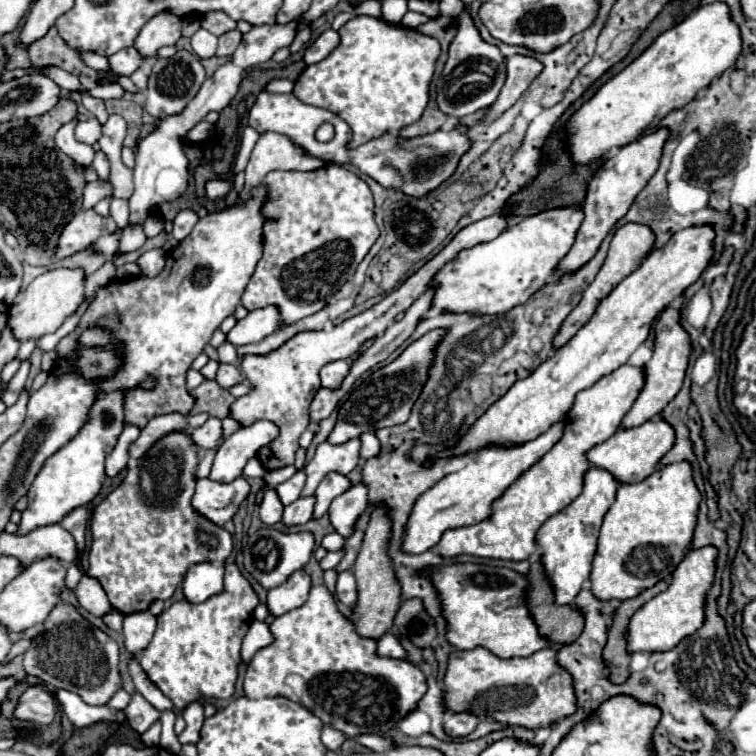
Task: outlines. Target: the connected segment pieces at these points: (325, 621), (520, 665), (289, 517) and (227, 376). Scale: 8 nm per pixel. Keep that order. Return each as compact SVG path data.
M313 586L309 590L307 602L301 608L275 618L269 630L273 634L273 642L261 648L247 666L243 682L245 696L247 698L285 696L305 706L323 724L343 732L347 738L355 738L367 732L377 734L389 732L403 716L415 710L417 702L427 692L425 676L415 664L395 658L379 658L375 654L375 642L355 634L355 626L351 626L349 618L341 616L331 592L325 586Z
M551 646L527 656L527 658L495 658L495 654L487 654L483 648L473 650L453 650L447 658L447 672L443 678L443 702L445 708L451 712L469 712L479 718L489 716L499 724L507 726L551 726L553 722L569 716L575 712L575 690L571 676L555 662L557 650Z
M297 498L291 506L285 508L283 512L283 524L285 526L299 526L311 520L311 506L315 504L315 498Z
M219 364L215 382L217 382L219 386L223 386L223 388L229 388L229 386L233 386L233 384L243 382L243 376L241 376L241 370L239 370L235 364Z

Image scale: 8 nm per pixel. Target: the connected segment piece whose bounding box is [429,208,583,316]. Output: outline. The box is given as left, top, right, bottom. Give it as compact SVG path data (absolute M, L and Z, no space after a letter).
M571 208L571 210L547 210L529 218L519 218L515 222L509 224L507 230L503 230L495 240L487 242L487 244L479 244L473 246L471 250L463 250L459 252L447 266L443 266L433 282L429 284L431 288L435 288L433 300L431 300L431 308L443 310L443 312L451 312L451 314L503 314L509 312L511 308L523 304L535 290L543 288L547 278L551 278L551 274L555 274L555 266L559 262L559 258L563 258L575 240L575 230L579 228L579 222L583 220L583 214L579 214L579 208Z

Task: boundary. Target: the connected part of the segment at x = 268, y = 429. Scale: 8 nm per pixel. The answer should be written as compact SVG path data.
M255 422L237 430L219 444L209 478L213 482L233 482L241 476L247 460L253 458L259 448L267 446L267 442L275 440L275 434L279 434L279 430L271 422Z

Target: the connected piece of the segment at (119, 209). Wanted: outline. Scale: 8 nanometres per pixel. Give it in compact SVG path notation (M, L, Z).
M113 200L111 202L111 216L123 228L129 224L129 204L127 200Z

